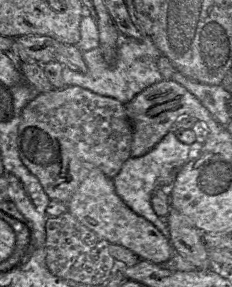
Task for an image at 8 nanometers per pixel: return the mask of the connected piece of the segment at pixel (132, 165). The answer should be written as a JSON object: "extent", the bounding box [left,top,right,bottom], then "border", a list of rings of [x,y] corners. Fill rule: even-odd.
{"extent":[112,130,200,238],"border":[[[176,130],[169,131],[162,140],[148,153],[140,157],[130,157],[122,166],[120,172],[112,179],[116,193],[136,214],[150,221],[164,236],[169,238],[166,218],[157,216],[152,208],[151,198],[154,191],[164,188],[163,182],[176,175],[178,170],[194,157],[194,152],[200,148],[198,143],[184,144],[175,135]]]}

